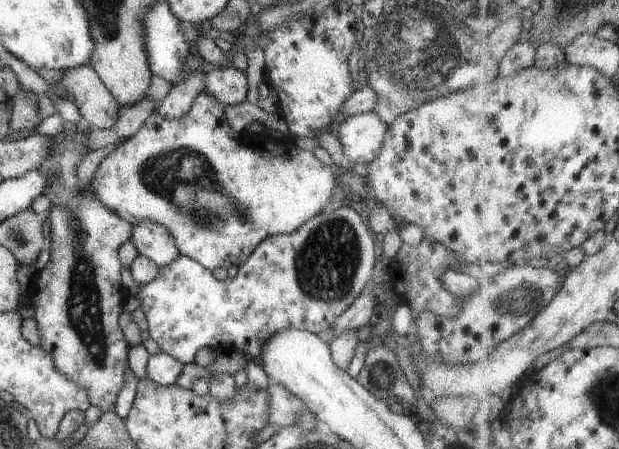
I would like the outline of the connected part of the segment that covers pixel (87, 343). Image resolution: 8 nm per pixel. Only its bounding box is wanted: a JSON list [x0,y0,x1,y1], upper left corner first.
[30,124,132,413]

